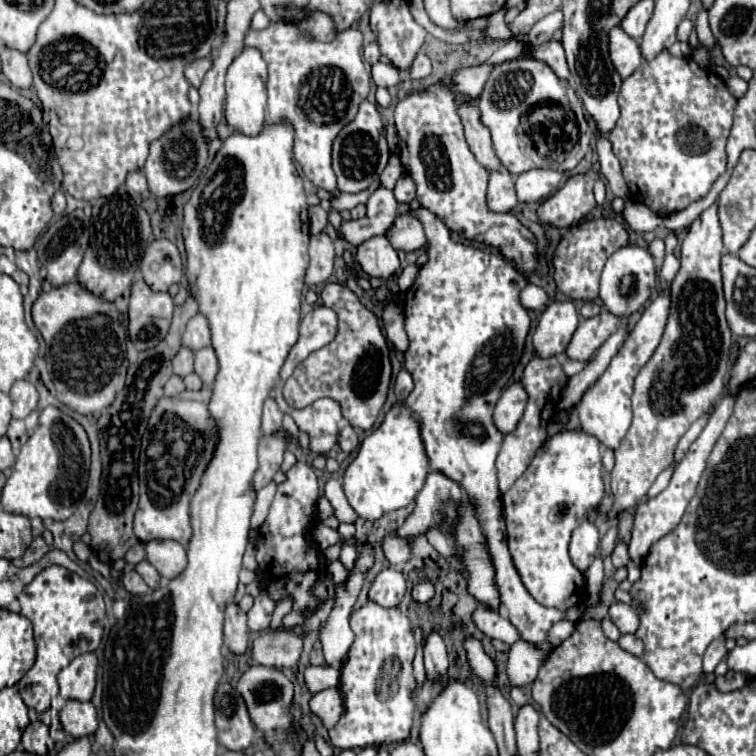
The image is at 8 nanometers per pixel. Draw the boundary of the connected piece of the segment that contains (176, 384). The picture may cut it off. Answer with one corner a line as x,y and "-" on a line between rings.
172,375
172,377
168,379
168,383
164,385
164,395
166,395
166,397
176,397
176,395
180,395
184,389
186,389
186,387
184,387
182,377

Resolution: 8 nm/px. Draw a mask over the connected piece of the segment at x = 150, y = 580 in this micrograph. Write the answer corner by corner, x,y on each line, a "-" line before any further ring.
142,561
142,563
138,563
136,565
136,571
144,577
144,581
146,581
146,585
154,591
154,589
158,589
160,587
160,575
158,575
158,571
148,563
148,561

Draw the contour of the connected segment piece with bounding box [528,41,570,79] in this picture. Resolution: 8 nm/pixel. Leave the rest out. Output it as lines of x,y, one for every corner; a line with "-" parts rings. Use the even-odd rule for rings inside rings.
548,41
544,45
532,47
528,51
528,57
546,63
560,79
568,79
570,77
570,71
568,71
568,65
566,65
566,57
564,57
564,47
562,47
560,41

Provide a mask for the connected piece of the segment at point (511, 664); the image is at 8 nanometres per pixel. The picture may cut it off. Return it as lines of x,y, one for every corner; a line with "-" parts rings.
520,639
520,641
512,643
506,669
510,685
524,687
524,685
532,683
542,667
542,661
546,659
546,655
548,655
548,651
540,649
538,645
530,643
530,641

